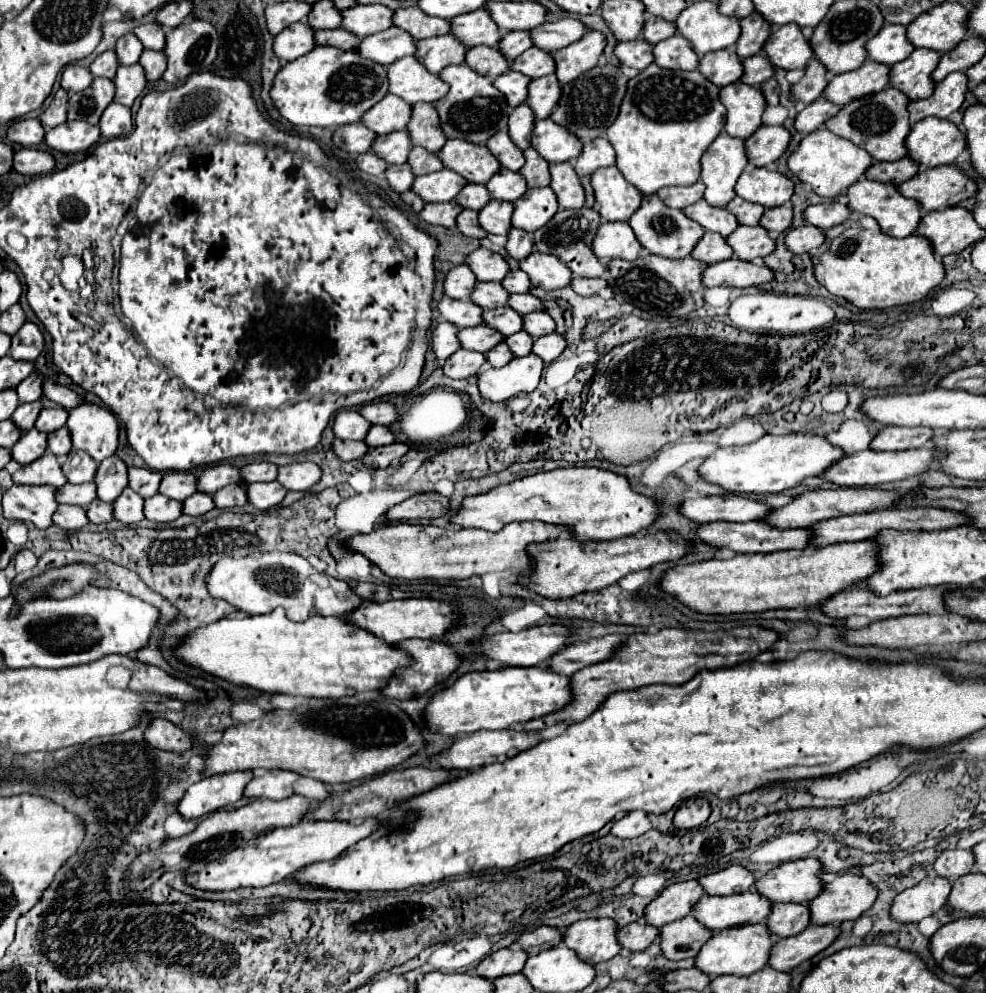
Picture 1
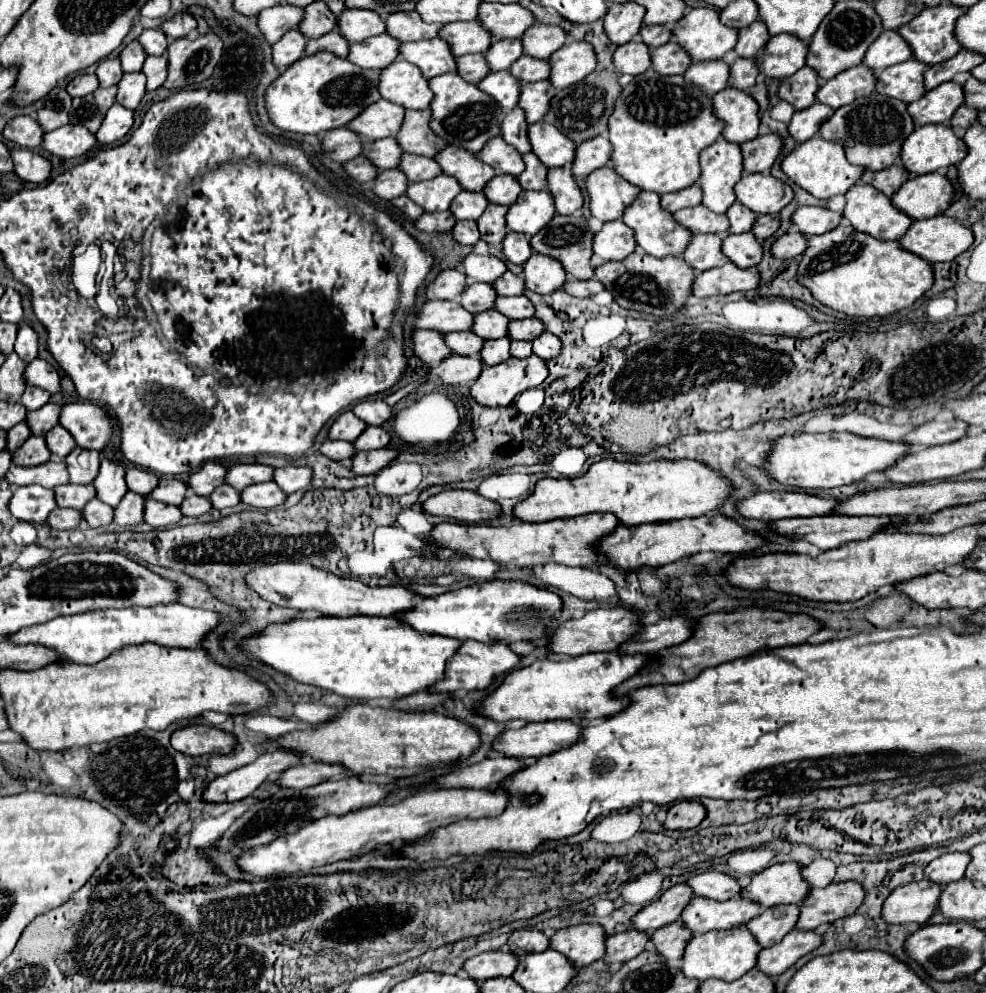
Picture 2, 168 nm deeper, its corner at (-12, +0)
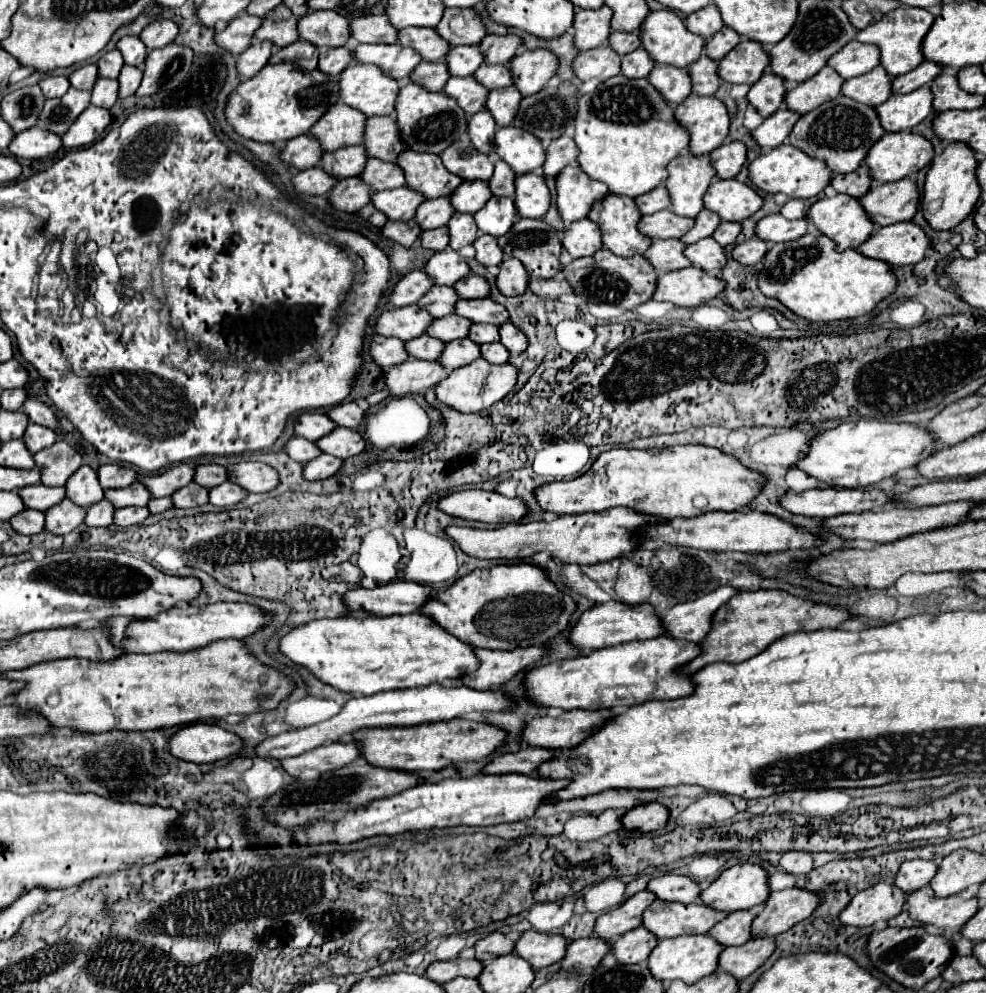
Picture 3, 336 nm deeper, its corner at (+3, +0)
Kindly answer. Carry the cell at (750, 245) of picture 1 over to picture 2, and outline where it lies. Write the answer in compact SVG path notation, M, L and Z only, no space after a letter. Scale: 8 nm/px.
M752 232L728 234L722 242L722 250L728 260L740 268L758 266L760 258L764 256L764 246L758 238L752 238Z

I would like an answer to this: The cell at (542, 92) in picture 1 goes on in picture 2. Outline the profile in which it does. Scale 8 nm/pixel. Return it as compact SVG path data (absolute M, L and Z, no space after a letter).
M548 80L522 86L520 108L524 108L526 120L530 124L536 124L544 118L544 112L548 110L550 100L554 98L554 94L556 94L556 88Z

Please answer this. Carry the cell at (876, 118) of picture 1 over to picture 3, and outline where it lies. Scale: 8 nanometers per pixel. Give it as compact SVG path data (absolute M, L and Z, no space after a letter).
M839 94L835 100L829 100L809 114L801 116L789 134L789 144L809 154L811 158L823 160L829 166L831 174L847 174L851 170L857 170L857 166L867 156L869 146L873 146L883 134L885 130L879 124L875 108Z

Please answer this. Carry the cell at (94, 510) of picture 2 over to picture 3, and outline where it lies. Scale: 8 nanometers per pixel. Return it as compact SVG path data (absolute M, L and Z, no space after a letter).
M65 498L57 506L45 510L45 532L53 536L65 536L71 530L75 530L79 524L83 524L83 518L85 510Z

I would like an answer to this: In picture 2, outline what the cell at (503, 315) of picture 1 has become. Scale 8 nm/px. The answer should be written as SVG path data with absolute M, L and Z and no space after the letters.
M486 310L474 316L472 332L476 332L484 340L492 338L504 338L508 336L508 318L504 314L498 314L498 310Z

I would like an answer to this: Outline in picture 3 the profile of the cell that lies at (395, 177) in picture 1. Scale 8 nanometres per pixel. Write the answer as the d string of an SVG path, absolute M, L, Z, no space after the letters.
M357 176L337 180L333 190L329 192L329 204L333 206L333 210L339 212L349 212L349 214L357 212L363 206L367 206L369 200L371 200L371 190Z

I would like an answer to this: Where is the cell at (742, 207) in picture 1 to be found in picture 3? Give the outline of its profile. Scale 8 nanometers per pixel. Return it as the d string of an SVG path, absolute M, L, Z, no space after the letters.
M701 210L697 216L695 216L695 224L693 228L681 236L681 242L683 244L693 244L693 242L699 242L701 238L707 238L713 234L713 230L721 224L721 220L717 218L717 214L711 214L709 210Z

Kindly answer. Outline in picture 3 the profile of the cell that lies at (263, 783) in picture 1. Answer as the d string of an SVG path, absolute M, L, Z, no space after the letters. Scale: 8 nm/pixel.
M339 740L321 748L313 748L305 754L285 758L281 764L293 778L299 778L299 774L305 768L317 768L319 772L329 772L355 762L359 756L361 756L361 746L357 746L357 742Z

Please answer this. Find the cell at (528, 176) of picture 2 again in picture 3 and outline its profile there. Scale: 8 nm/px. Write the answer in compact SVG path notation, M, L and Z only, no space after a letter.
M497 160L493 178L489 178L487 184L489 184L489 190L493 192L493 196L513 196L515 194L513 180L515 180L513 170L509 170L509 166L505 162Z

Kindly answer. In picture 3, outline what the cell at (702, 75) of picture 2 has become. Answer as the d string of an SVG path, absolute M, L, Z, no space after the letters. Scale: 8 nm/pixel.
M655 66L649 72L647 80L649 80L649 84L657 86L657 90L661 90L661 96L671 106L681 104L691 92L691 82L689 82L687 70L677 70L673 66Z

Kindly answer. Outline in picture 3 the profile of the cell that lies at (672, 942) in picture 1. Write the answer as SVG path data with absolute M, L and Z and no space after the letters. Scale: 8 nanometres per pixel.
M639 926L637 930L629 930L619 940L615 940L611 944L611 952L619 964L639 964L647 960L655 944L657 944L657 938L649 934L649 930Z

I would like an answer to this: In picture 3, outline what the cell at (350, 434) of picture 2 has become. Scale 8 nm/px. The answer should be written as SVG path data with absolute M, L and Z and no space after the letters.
M303 412L295 420L293 430L297 436L315 442L317 438L329 434L333 430L333 426L335 424L329 418L325 418L325 414L321 414L321 412Z

